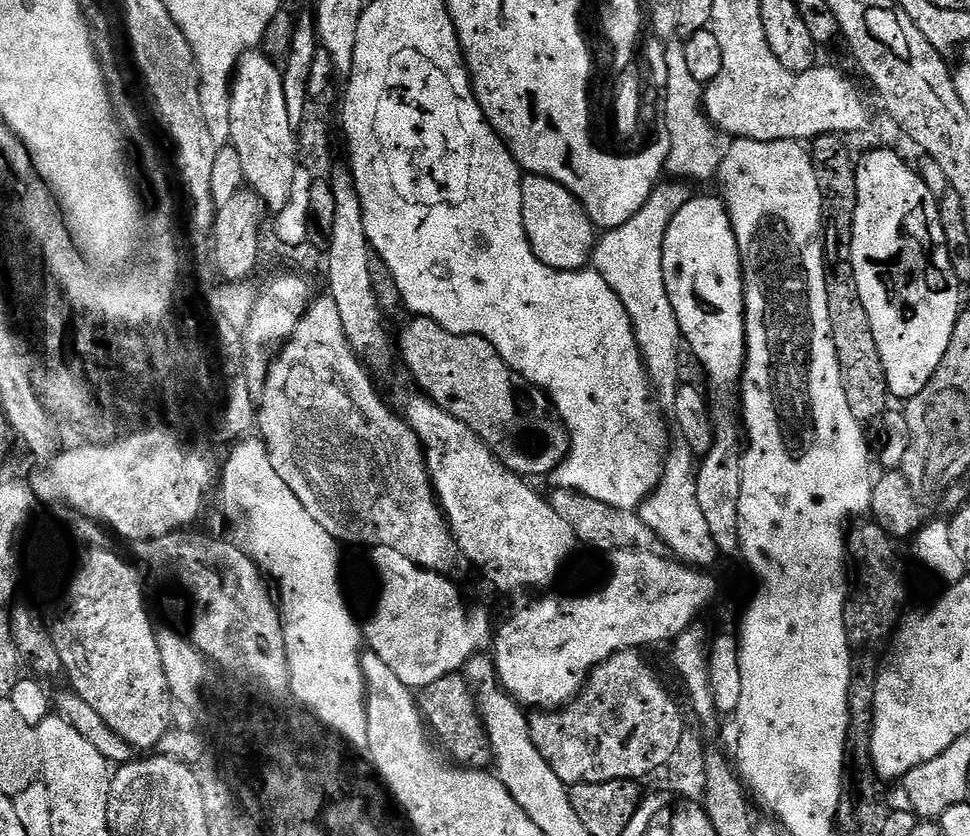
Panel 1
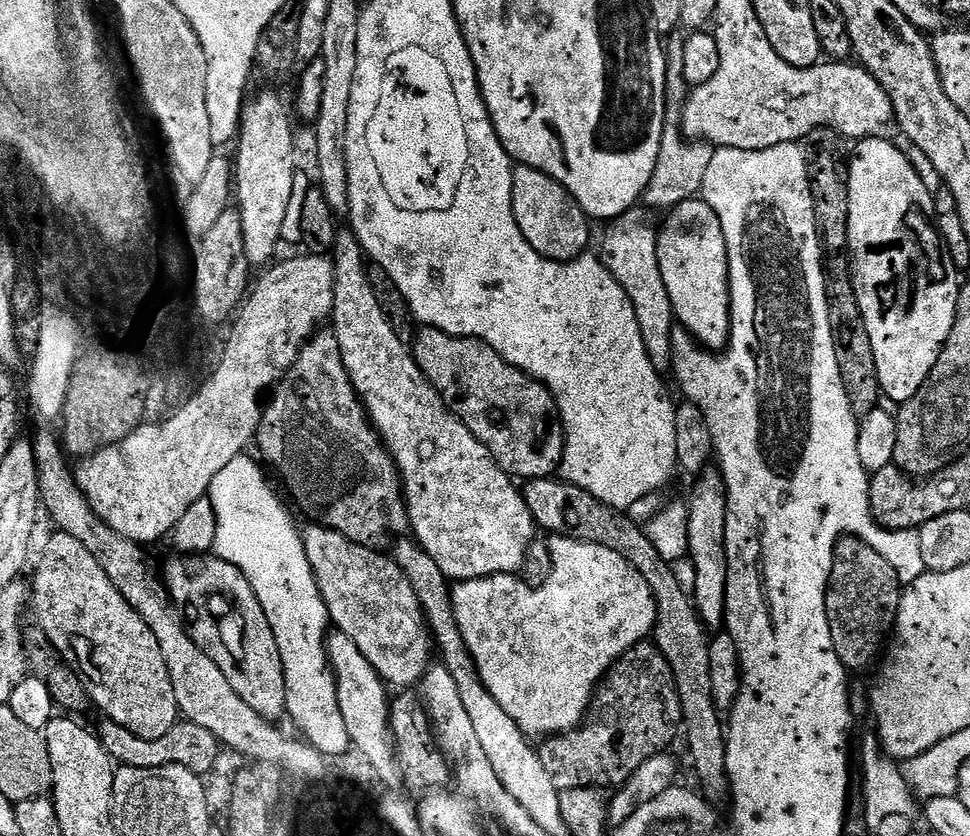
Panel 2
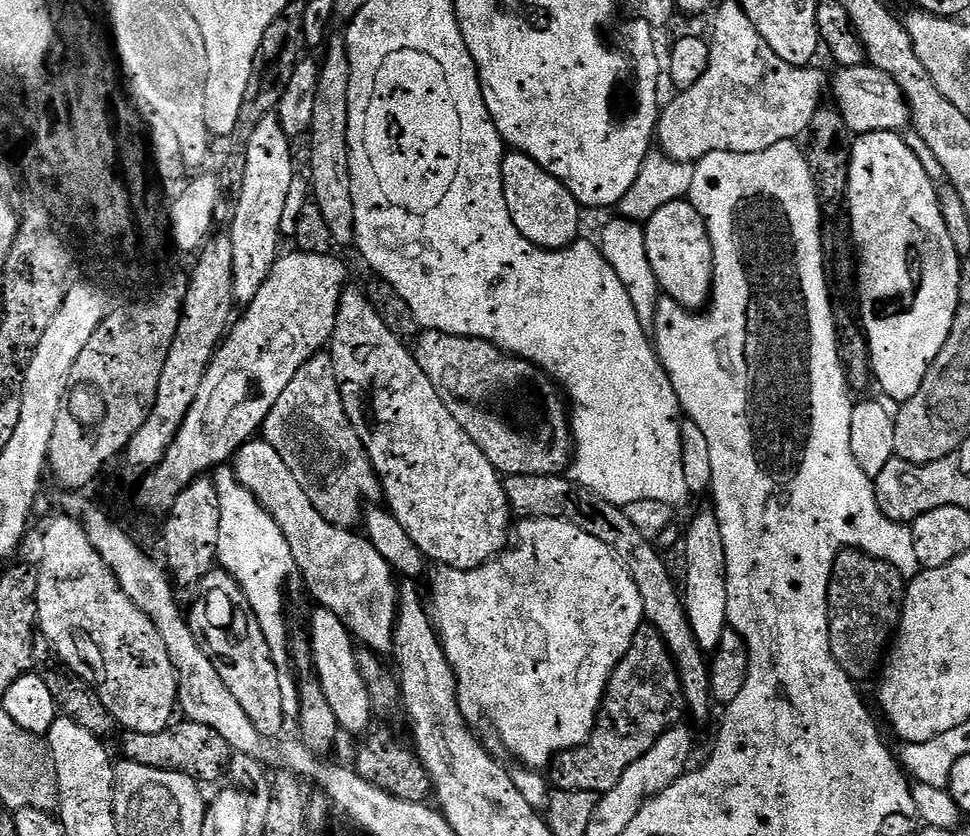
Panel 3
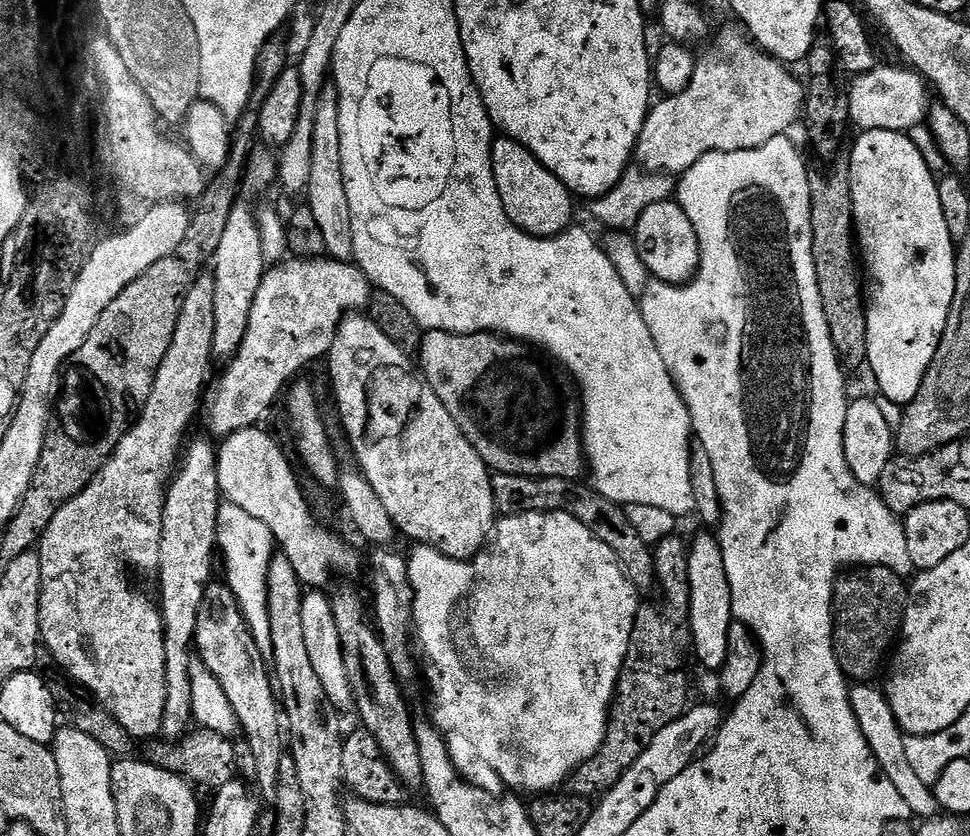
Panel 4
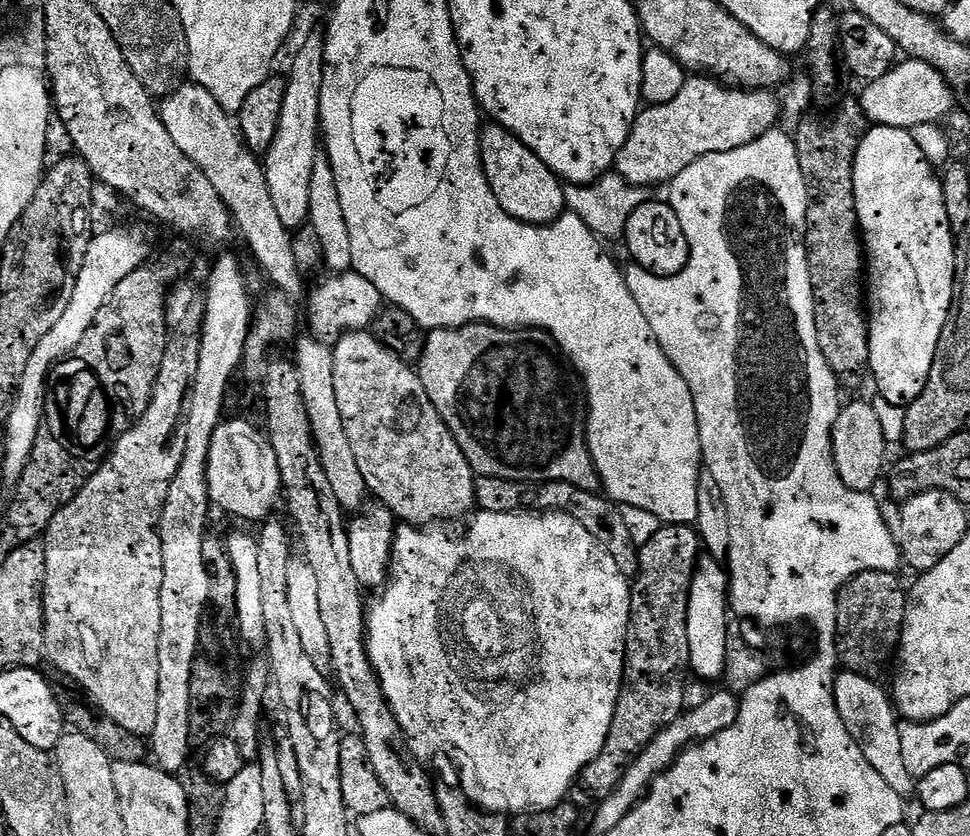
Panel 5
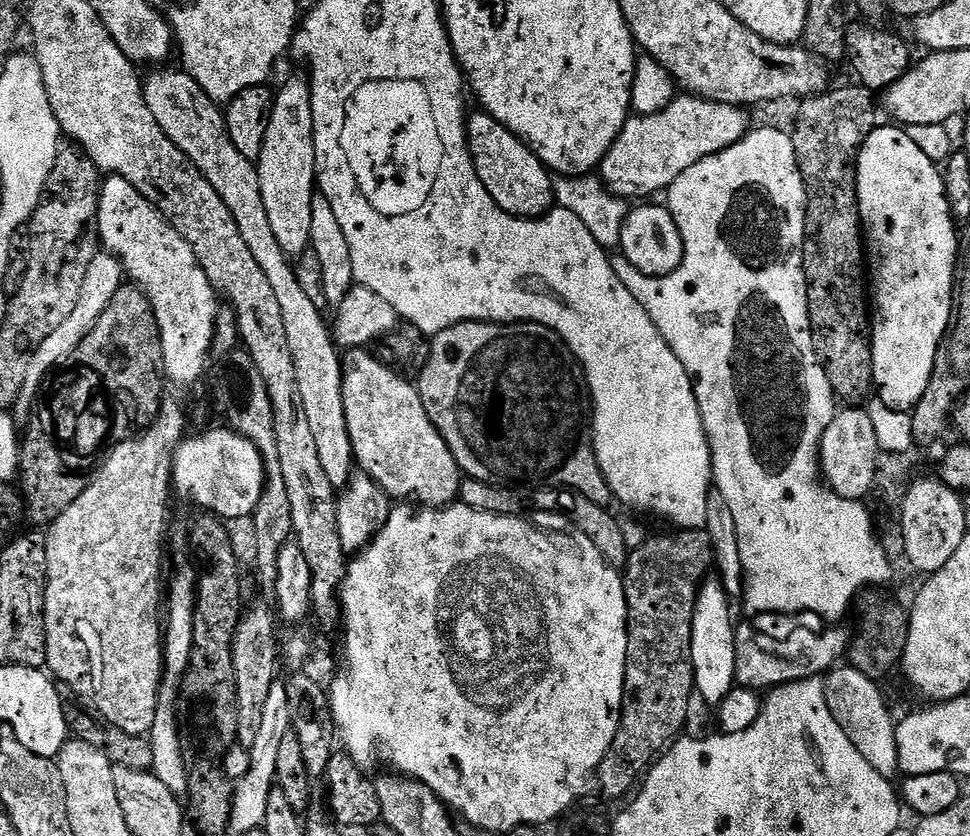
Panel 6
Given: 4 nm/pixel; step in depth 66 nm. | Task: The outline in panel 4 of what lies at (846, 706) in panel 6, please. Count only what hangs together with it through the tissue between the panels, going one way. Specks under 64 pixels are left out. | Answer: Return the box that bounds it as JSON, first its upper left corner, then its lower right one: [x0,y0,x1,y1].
[851,682,938,818]

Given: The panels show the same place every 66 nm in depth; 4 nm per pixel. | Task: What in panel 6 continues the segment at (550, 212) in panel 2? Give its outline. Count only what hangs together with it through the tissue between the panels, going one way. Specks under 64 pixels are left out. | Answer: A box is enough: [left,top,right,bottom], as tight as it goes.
[466,110,553,218]

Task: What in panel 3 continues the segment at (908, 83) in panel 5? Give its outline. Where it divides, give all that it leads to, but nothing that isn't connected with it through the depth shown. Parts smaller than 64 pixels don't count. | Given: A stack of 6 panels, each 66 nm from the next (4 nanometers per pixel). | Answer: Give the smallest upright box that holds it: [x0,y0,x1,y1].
[832,66,910,133]

